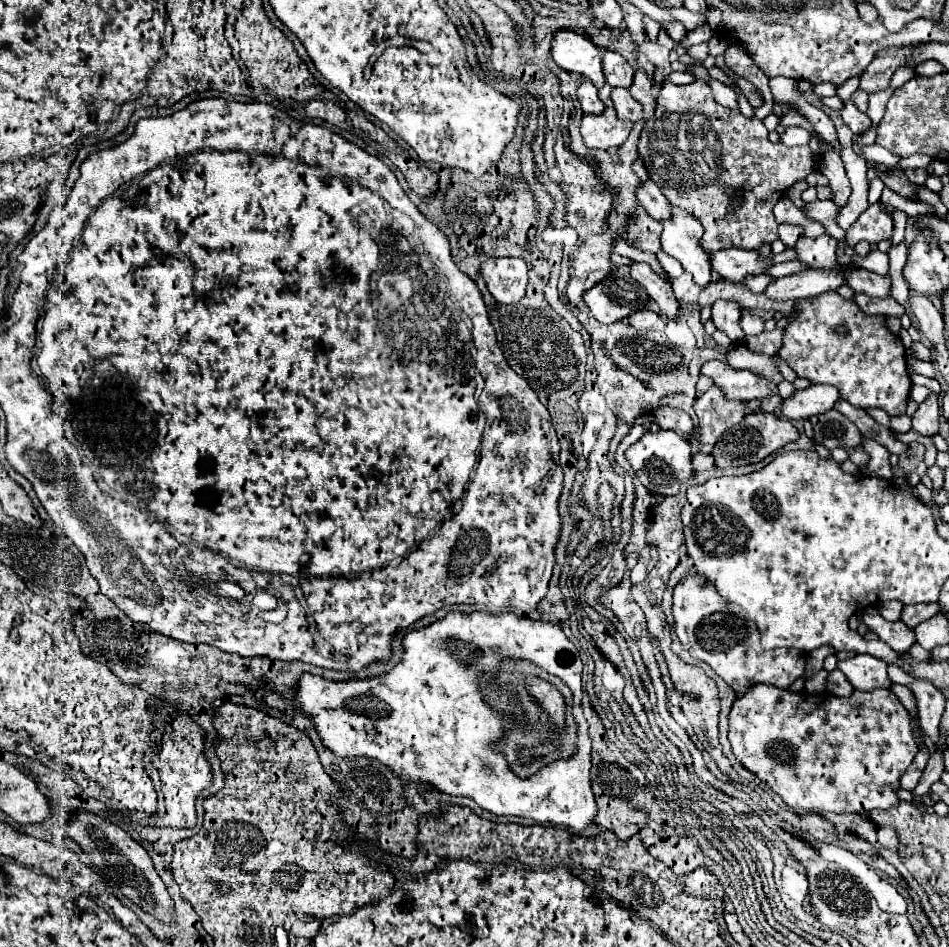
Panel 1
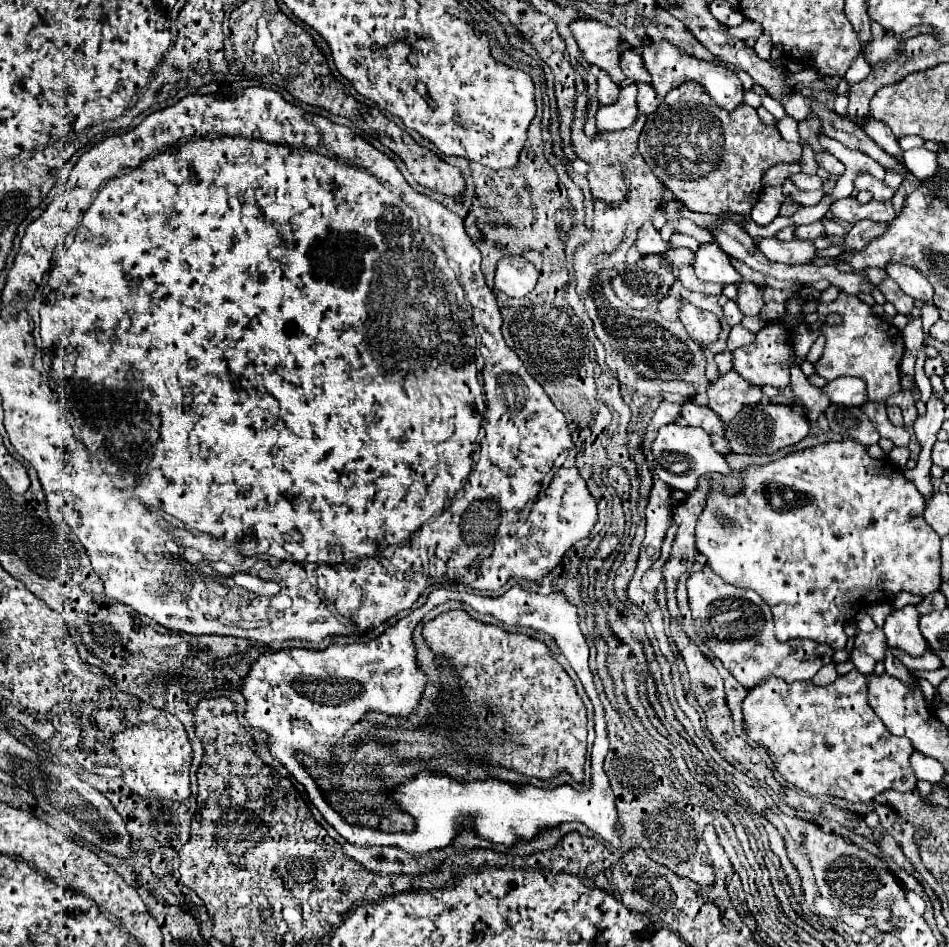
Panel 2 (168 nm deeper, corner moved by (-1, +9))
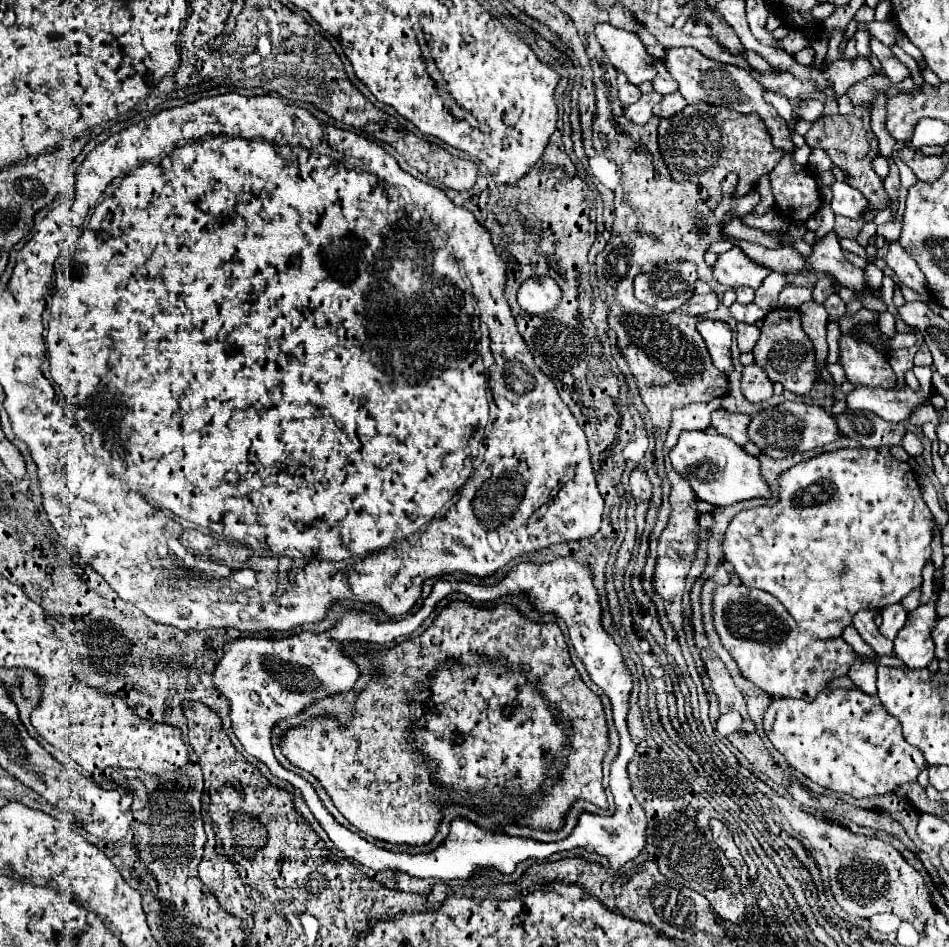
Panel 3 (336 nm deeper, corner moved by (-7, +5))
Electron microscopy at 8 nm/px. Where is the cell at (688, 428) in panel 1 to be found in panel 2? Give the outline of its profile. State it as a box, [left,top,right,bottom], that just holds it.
[681,402,723,434]

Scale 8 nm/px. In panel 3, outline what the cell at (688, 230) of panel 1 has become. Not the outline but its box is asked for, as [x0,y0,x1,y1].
[713,246,771,290]

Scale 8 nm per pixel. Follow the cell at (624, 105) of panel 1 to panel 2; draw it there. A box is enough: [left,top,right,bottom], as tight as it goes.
[637,84,661,114]

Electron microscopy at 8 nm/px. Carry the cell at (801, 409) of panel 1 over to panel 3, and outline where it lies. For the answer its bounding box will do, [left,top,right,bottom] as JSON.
[847,366,932,422]

